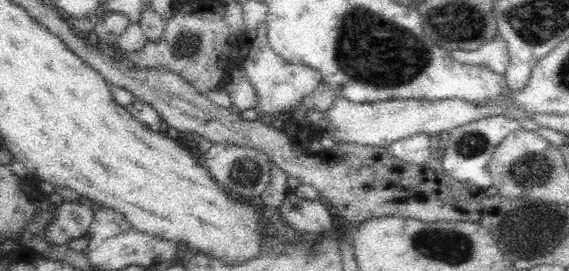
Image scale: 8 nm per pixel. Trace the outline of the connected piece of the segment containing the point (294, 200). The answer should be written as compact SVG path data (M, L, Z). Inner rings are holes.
M289 190L278 207L287 226L300 234L322 235L330 229L334 211L325 202L301 199L294 190Z

